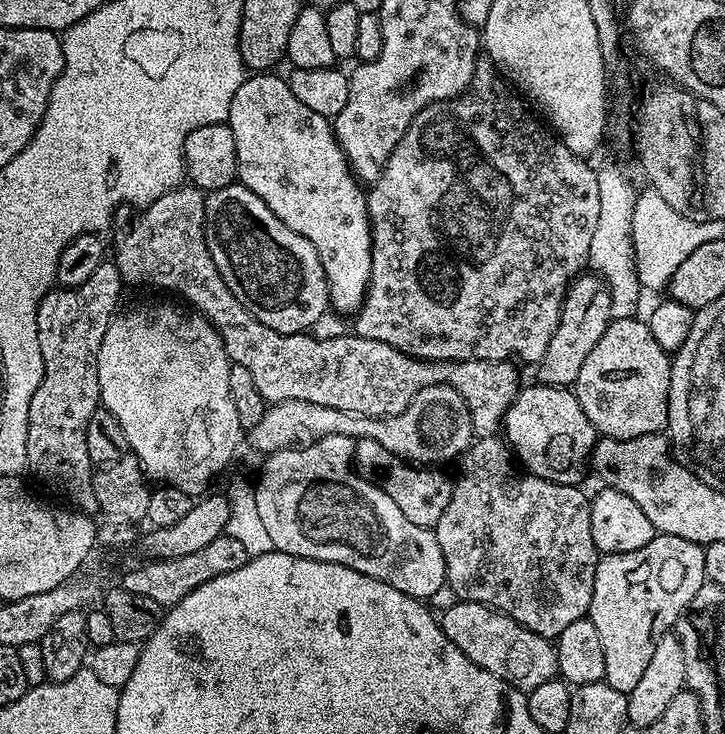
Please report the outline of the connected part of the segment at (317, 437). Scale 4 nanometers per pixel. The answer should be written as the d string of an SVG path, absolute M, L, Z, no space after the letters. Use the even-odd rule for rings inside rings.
M449 384L426 386L402 410L393 416L363 416L354 410L330 410L330 406L314 406L312 402L287 400L265 407L258 426L247 429L247 443L252 443L263 454L283 448L299 448L327 441L329 438L374 438L378 446L386 446L390 454L417 466L448 466L452 459L463 457L474 437L470 412L462 394ZM352 436L352 437L348 437Z

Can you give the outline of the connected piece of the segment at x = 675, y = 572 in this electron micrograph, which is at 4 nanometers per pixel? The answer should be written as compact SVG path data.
M657 534L653 540L646 542L646 546L642 546L642 550L630 550L626 554L601 555L600 560L596 563L596 573L594 574L594 594L590 598L590 606L588 607L587 619L594 622L594 626L598 630L598 639L602 642L602 654L606 654L606 674L603 681L605 684L614 686L614 690L627 694L630 690L634 690L634 685L642 679L642 673L646 670L646 666L650 663L650 657L654 655L654 646L656 641L662 636L667 636L675 629L677 620L684 615L684 612L690 606L690 602L694 598L694 594L698 594L698 590L706 583L704 574L704 548L699 544L690 542L686 538L678 538L677 536L665 536Z

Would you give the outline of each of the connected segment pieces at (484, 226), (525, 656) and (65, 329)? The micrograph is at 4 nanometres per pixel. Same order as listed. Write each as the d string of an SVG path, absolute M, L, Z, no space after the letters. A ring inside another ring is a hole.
M481 58L476 62L476 76L467 92L453 100L434 102L410 122L379 179L366 192L368 216L372 220L372 269L364 304L354 316L355 335L386 342L386 346L394 346L418 360L513 360L521 365L539 365L546 354L546 346L550 346L554 330L560 325L560 311L568 287L589 267L590 242L598 223L599 188L597 169L591 168L585 157L572 153L559 136L528 113L527 107L529 105L513 91L497 65Z
M457 600L454 606L450 606L450 610L439 613L438 619L446 638L450 638L450 642L454 642L458 650L462 650L465 660L482 666L482 670L490 670L490 674L502 678L507 684L525 694L532 692L534 686L542 686L542 682L551 680L557 675L555 643L534 634L534 630L526 630L526 626L514 622L514 618L510 618L505 612L495 612L493 608L478 602Z
M105 262L82 282L77 288L57 287L47 292L38 306L38 346L42 350L44 377L30 398L30 414L26 426L27 471L33 472L38 479L56 496L61 496L65 505L85 514L100 512L100 503L94 494L94 465L86 450L86 426L90 426L90 414L101 407L100 387L98 386L98 350L106 334L106 326L117 315L116 303L120 300L120 291L126 285L120 278L115 262Z

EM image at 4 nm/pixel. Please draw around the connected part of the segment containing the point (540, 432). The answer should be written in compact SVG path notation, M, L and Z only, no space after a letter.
M539 382L517 391L510 410L504 415L502 432L511 455L525 472L559 484L581 483L584 471L589 471L590 457L598 439L596 428L590 418L586 418L571 387L555 388Z

